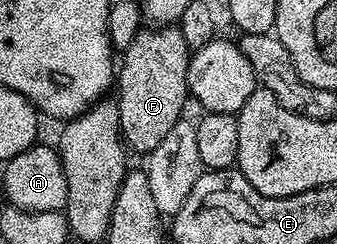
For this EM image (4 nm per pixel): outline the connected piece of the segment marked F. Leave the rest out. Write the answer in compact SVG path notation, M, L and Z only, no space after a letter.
M162 24L146 29L150 30L137 31L121 55L116 70L116 101L122 136L125 145L141 156L149 156L156 144L168 136L172 124L183 121L182 109L188 103L186 77L192 53L177 25Z

